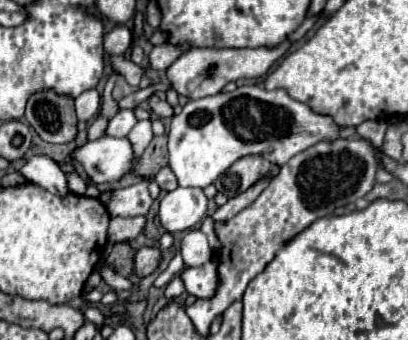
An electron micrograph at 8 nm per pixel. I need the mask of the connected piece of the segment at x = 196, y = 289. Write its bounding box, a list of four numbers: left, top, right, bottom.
[181,259,219,299]

